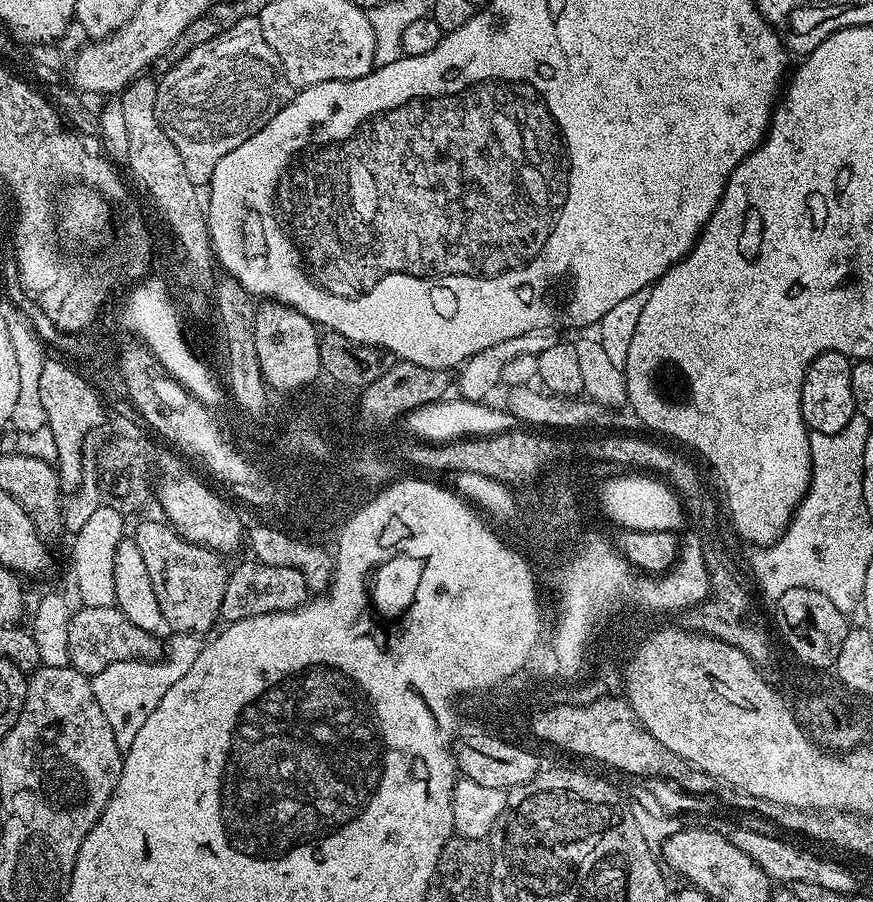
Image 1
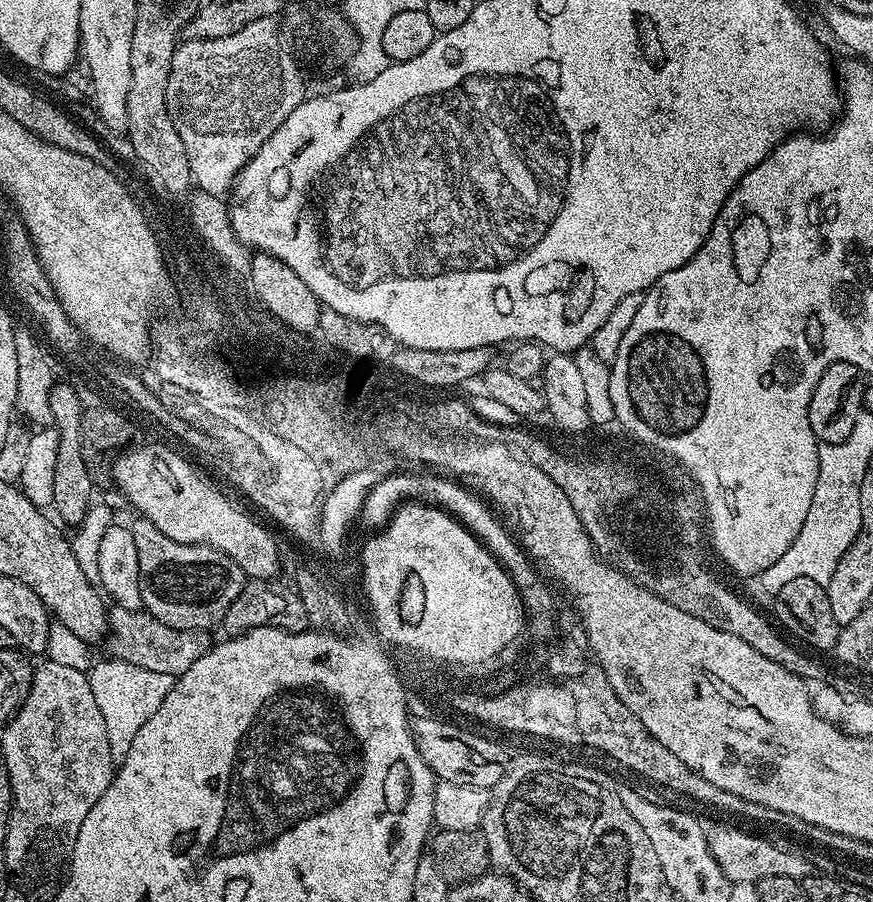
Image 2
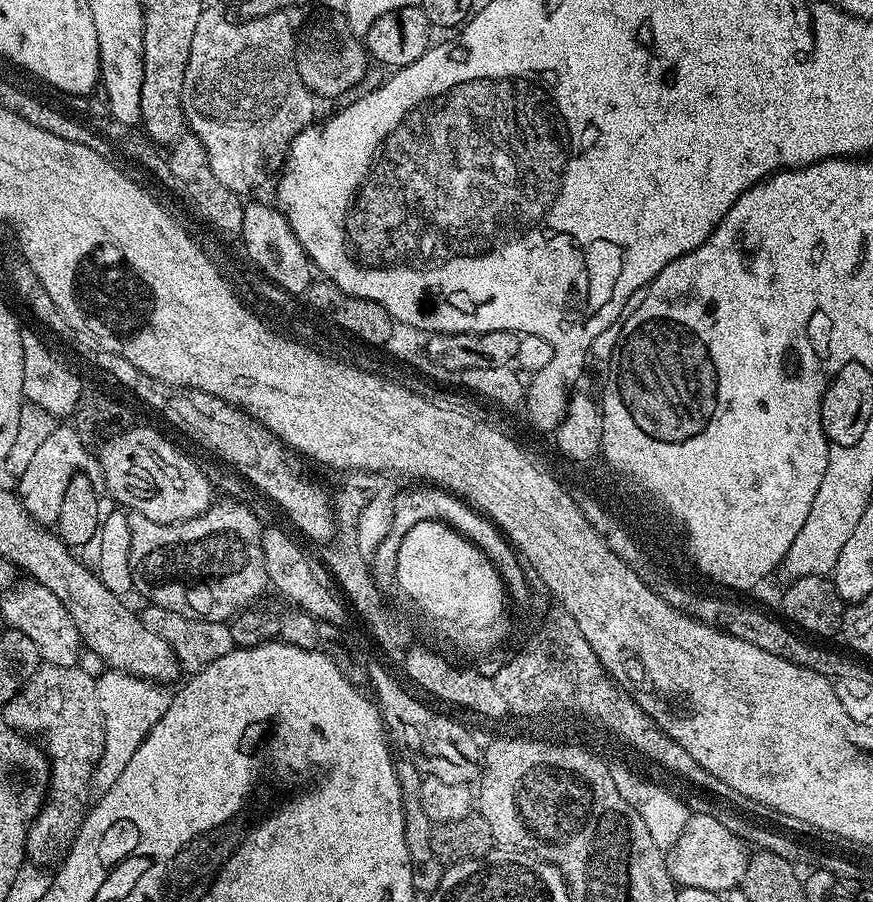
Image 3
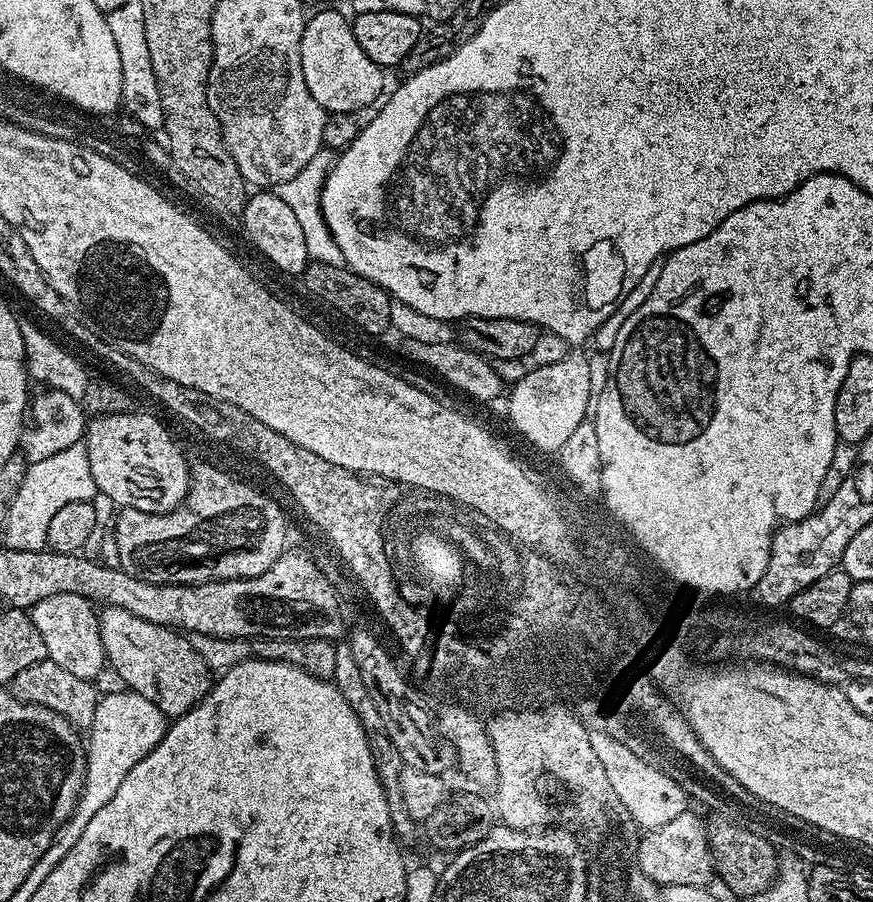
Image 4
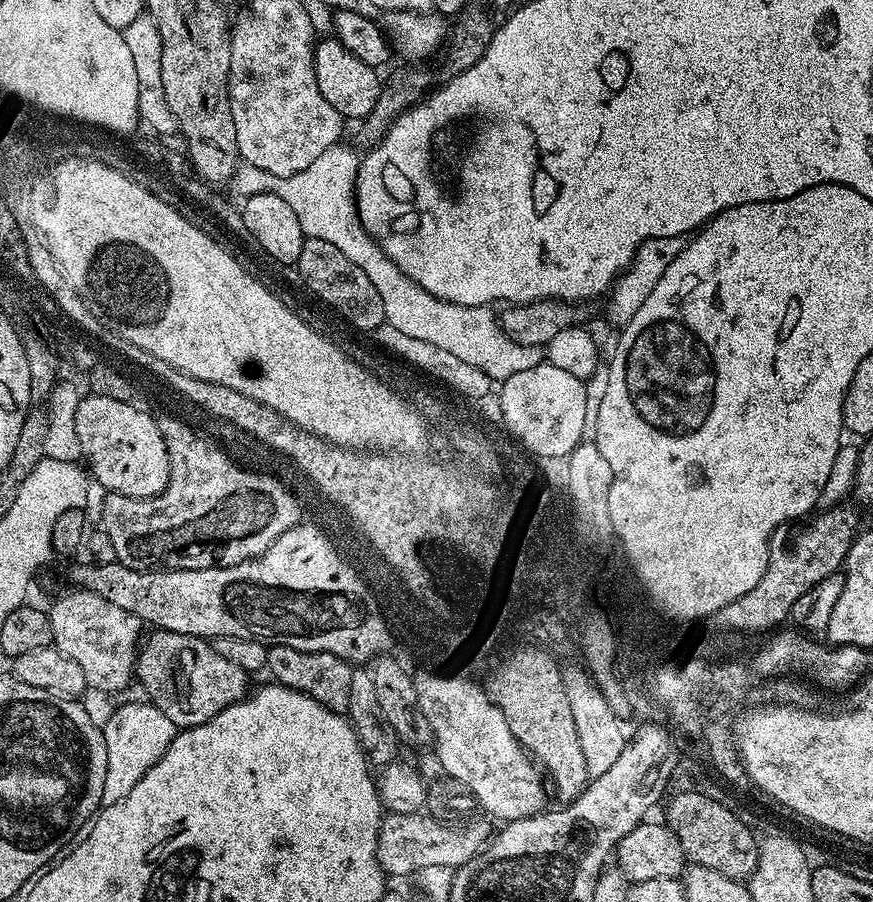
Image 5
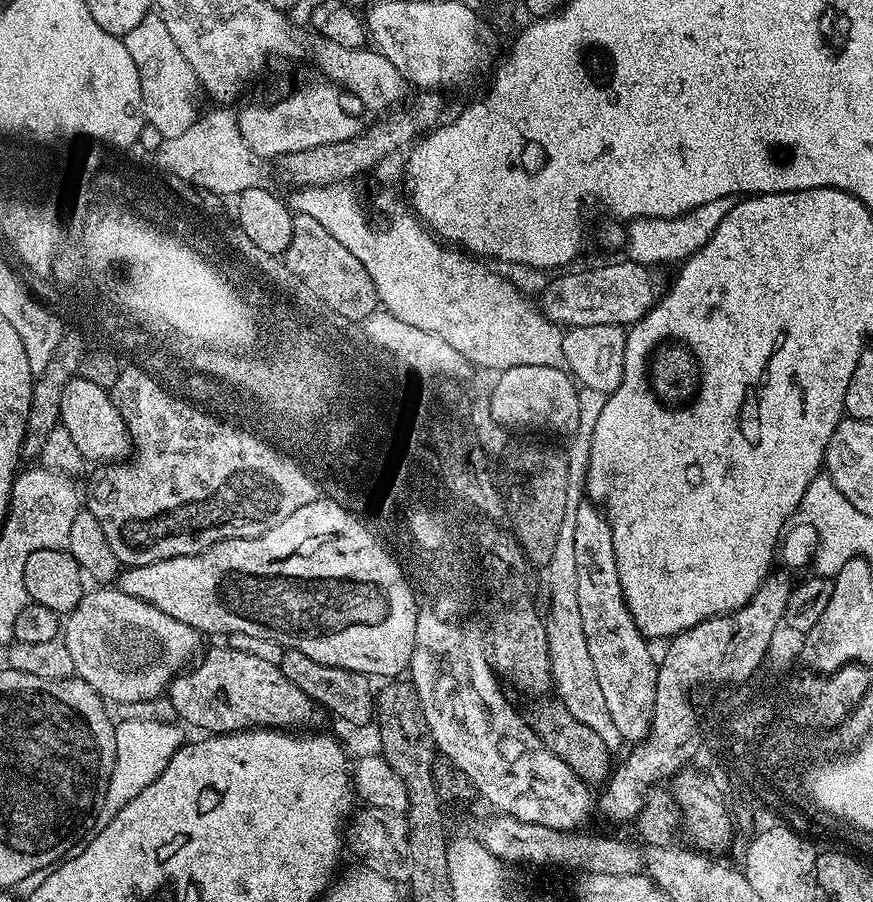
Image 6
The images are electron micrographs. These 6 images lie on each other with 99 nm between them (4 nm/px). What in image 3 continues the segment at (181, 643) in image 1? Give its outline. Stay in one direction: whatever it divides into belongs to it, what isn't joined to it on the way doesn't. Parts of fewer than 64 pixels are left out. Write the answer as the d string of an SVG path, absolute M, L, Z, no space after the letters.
M104 670L104 673L96 676L98 710L104 723L104 749L92 775L92 787L97 793L110 790L110 786L118 782L118 774L126 770L130 758L134 758L138 746L142 746L146 734L158 726L158 718L162 718L168 709L168 691L167 687L132 676L129 672Z

